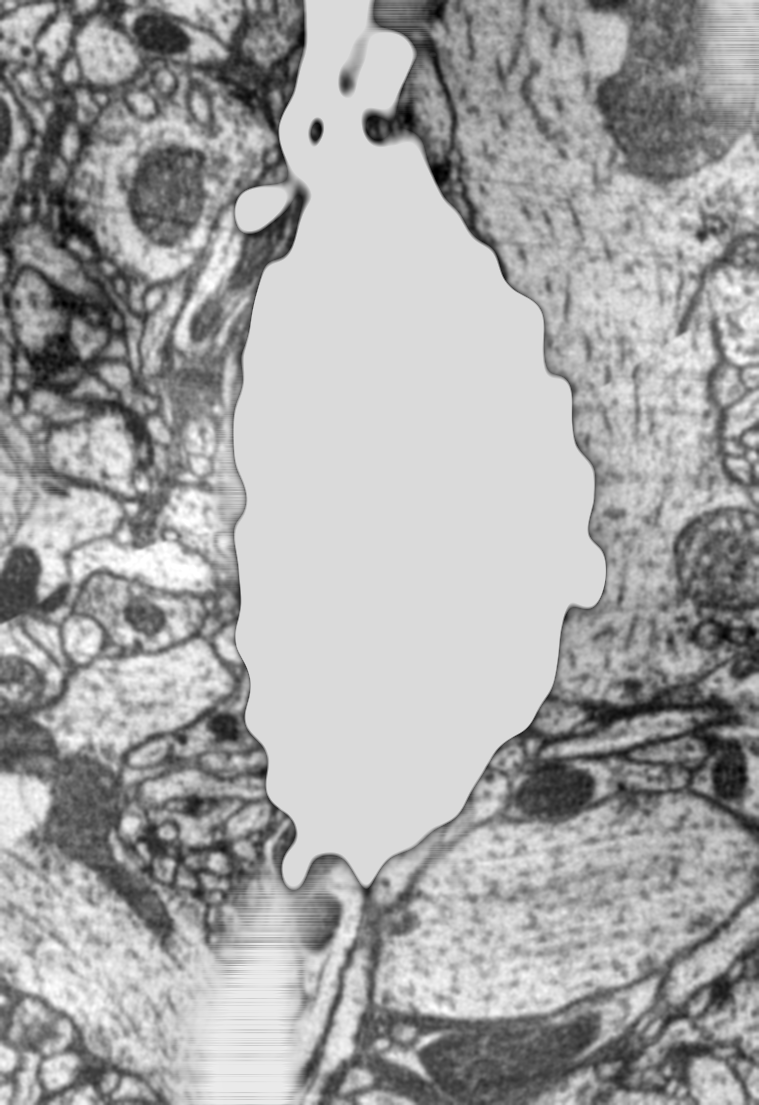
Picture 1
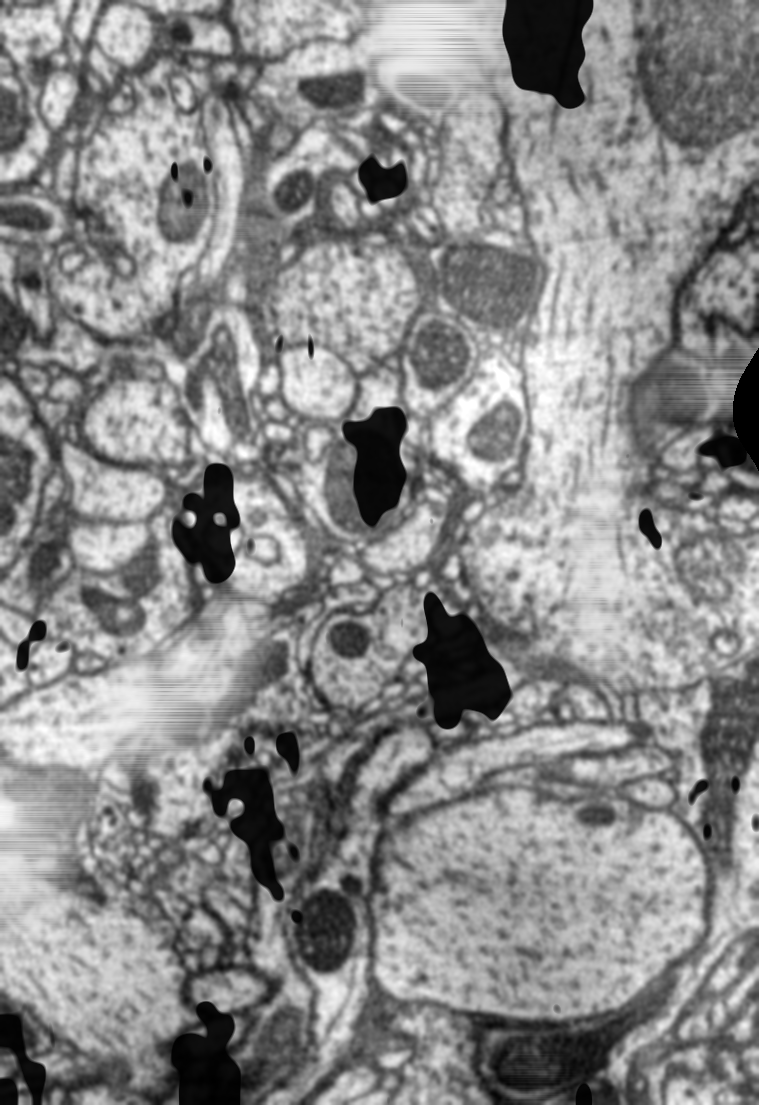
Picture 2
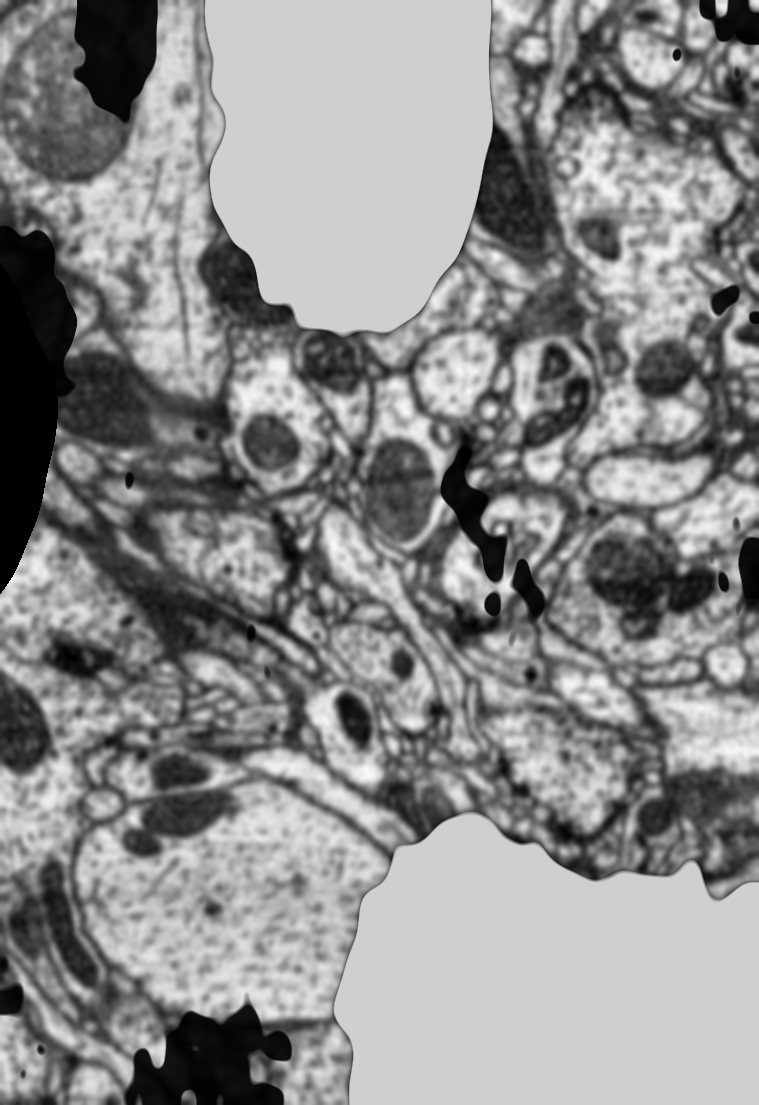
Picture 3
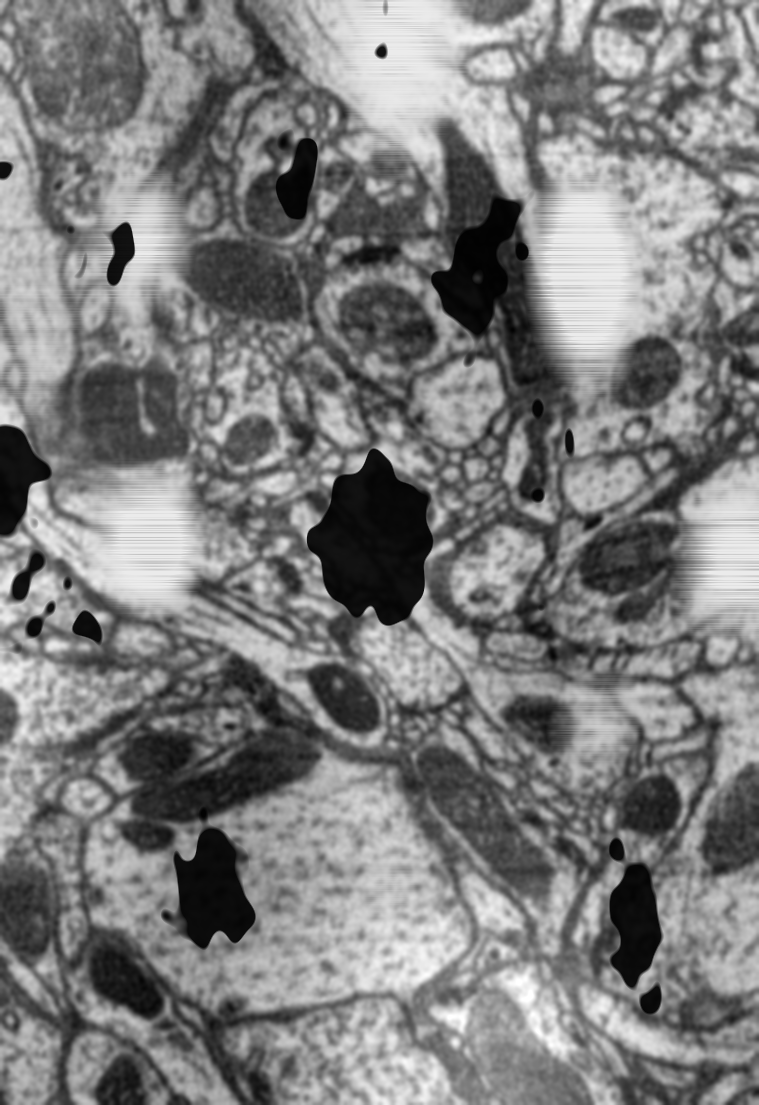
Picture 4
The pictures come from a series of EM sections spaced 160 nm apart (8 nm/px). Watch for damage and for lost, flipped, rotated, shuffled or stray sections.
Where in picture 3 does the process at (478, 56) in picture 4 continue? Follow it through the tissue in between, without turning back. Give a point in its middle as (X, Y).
(532, 51)

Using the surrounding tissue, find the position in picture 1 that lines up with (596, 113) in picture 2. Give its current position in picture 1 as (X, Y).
(555, 129)

